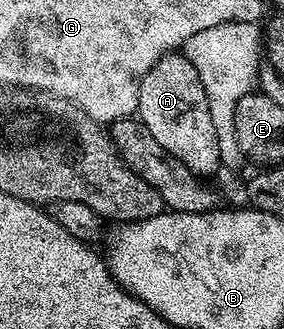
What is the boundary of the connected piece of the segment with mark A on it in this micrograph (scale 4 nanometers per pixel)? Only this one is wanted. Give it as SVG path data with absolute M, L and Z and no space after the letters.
M173 51L164 54L140 78L136 113L140 124L146 127L146 131L150 131L150 135L154 135L154 139L158 139L158 144L166 147L166 151L170 155L174 155L174 159L178 159L178 163L182 163L197 177L208 179L211 173L221 171L218 137L215 135L206 91L203 89L198 73L193 69L190 59L185 57L183 52Z

